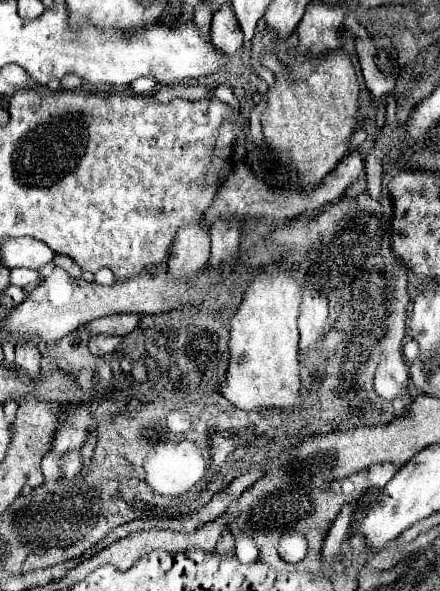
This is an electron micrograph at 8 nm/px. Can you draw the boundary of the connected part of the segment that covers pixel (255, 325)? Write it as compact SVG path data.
M290 273L262 275L250 283L232 319L230 365L220 393L238 409L258 411L272 407L292 407L300 391L298 361L298 315L300 285Z

